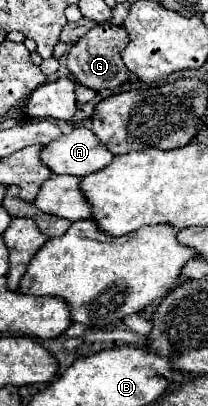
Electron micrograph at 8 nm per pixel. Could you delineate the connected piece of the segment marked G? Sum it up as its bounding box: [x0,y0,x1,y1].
[68,24,128,90]

